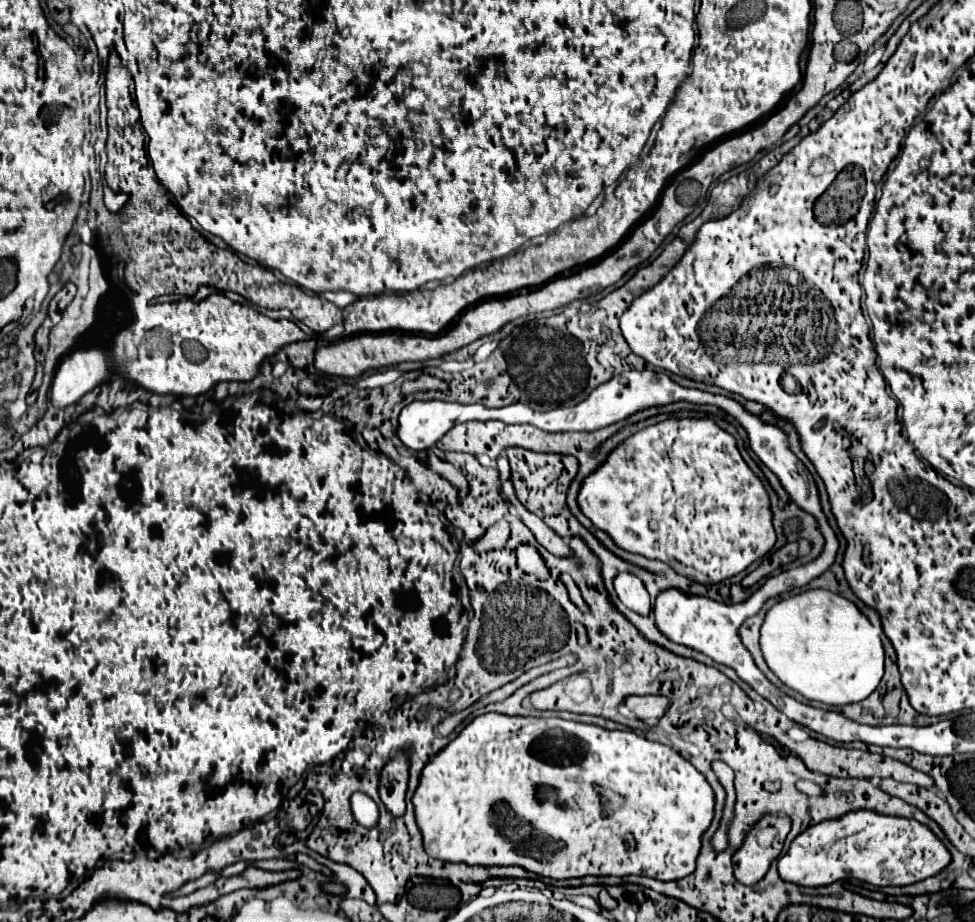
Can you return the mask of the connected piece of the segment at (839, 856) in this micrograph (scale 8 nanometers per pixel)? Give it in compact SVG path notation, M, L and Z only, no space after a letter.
M858 809L804 829L778 859L778 873L784 881L800 887L822 887L840 879L858 879L876 887L904 887L938 875L950 861L946 845L916 819Z

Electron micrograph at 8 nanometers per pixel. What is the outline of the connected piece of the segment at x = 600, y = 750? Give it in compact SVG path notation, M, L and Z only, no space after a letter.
M484 713L472 719L456 739L452 739L444 749L434 753L426 767L420 773L418 789L412 797L418 829L424 837L426 853L434 859L448 863L466 863L466 865L518 865L526 871L532 871L540 877L550 879L572 879L586 875L644 875L660 881L684 879L688 873L694 873L698 851L702 849L702 835L714 819L714 791L706 777L690 765L678 751L668 745L648 741L646 737L634 731L608 731L598 725L574 723L566 719L540 719L540 717L510 717L500 713Z

